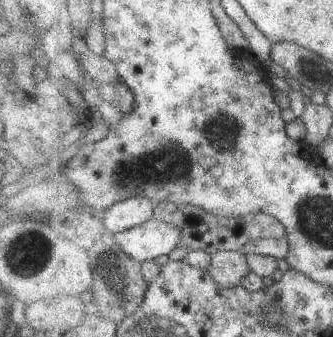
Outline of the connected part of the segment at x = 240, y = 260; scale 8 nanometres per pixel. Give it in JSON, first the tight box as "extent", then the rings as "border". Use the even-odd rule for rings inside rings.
{"extent":[209,251,251,288],"border":[[[218,251],[212,257],[209,273],[224,288],[240,287],[251,271],[247,256],[242,251]]]}

